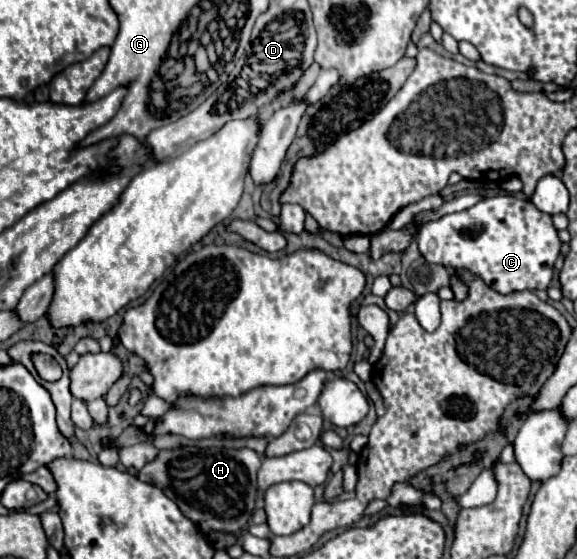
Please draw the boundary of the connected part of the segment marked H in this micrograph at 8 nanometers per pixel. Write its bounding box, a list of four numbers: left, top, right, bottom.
[139,445,261,533]

